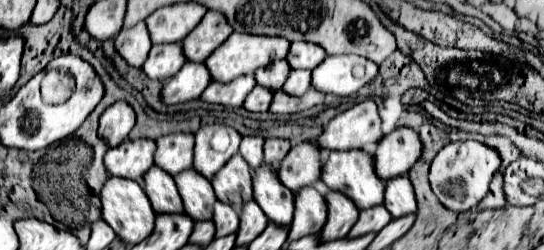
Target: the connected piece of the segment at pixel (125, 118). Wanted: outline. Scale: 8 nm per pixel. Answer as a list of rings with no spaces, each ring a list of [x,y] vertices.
[[[116,101],[102,113],[98,133],[108,141],[110,147],[116,147],[128,137],[134,125],[136,125],[134,109],[126,101]]]

